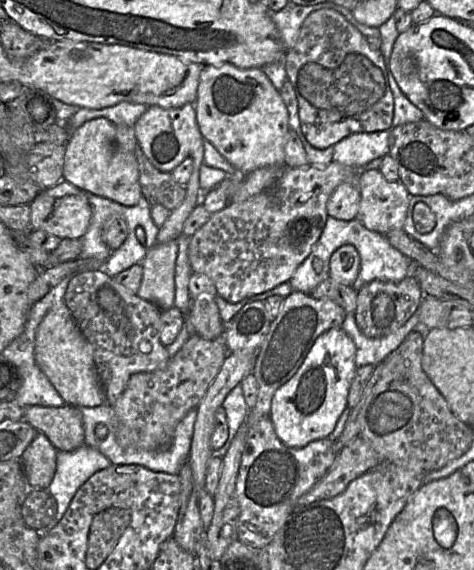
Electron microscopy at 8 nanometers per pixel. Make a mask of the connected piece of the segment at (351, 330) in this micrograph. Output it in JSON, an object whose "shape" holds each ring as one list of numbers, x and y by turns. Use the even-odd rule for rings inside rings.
{"shape":[[416,312,397,331,380,338,366,337,359,330,354,314,347,314,342,323,342,329,351,337,356,346,356,367,381,363,393,352,413,330,416,330,419,318]]}

